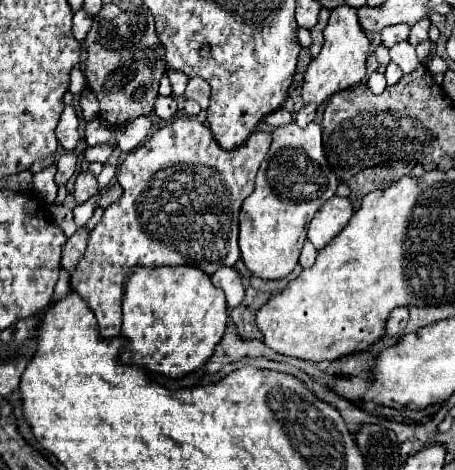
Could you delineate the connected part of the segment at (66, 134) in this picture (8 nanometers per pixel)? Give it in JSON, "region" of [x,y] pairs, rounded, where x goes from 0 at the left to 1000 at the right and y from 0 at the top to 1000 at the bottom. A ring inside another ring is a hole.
{"region":[[[163,228],[141,232],[132,262],[123,270],[123,291],[127,291],[127,304],[136,309],[141,321],[163,321],[163,313],[171,309],[176,283],[171,283],[171,249],[167,249]]]}

